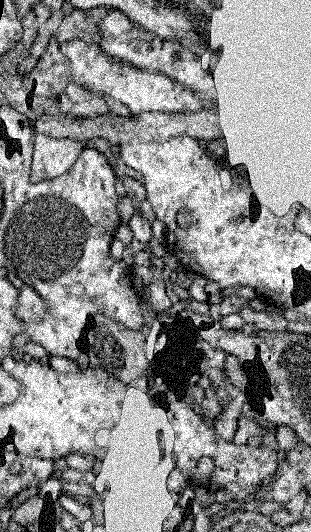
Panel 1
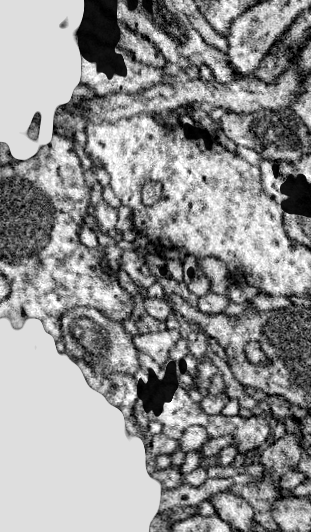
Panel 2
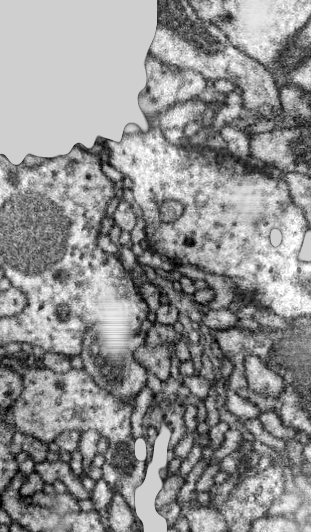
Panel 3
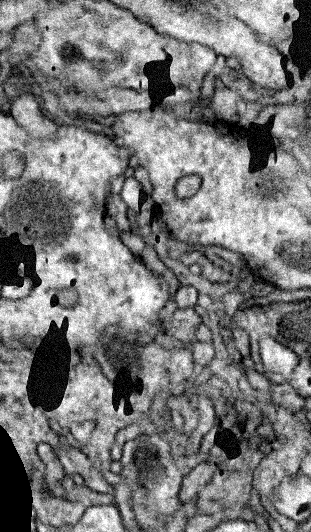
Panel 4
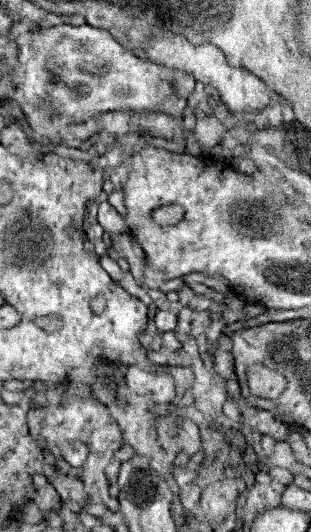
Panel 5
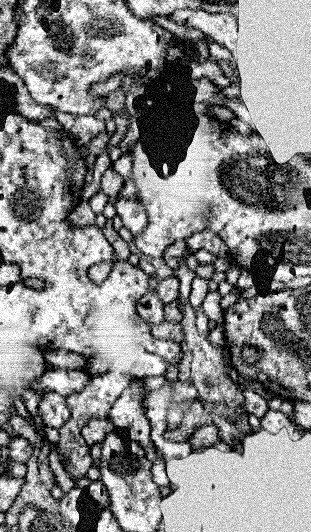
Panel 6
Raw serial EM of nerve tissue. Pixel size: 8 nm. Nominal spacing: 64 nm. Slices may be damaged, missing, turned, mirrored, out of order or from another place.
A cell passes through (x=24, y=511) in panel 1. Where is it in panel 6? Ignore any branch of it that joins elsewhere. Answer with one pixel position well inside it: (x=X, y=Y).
(x=21, y=451)

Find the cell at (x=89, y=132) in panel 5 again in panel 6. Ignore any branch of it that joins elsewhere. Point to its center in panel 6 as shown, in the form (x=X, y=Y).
(x=104, y=89)

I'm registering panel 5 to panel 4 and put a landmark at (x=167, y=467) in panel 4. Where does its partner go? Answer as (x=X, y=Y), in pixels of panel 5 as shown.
(x=159, y=486)

